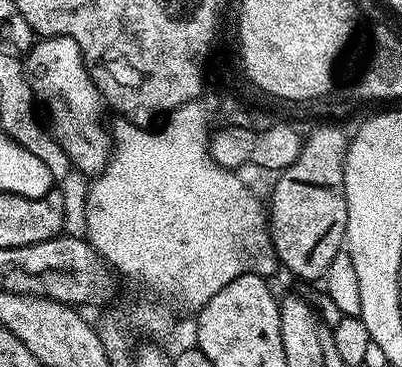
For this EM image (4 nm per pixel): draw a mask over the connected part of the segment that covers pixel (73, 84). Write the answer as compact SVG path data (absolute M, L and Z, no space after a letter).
M48 35L35 41L25 55L25 82L50 134L65 149L72 168L94 177L107 168L113 150L109 123L103 120L103 93L87 72L83 50L64 35Z

